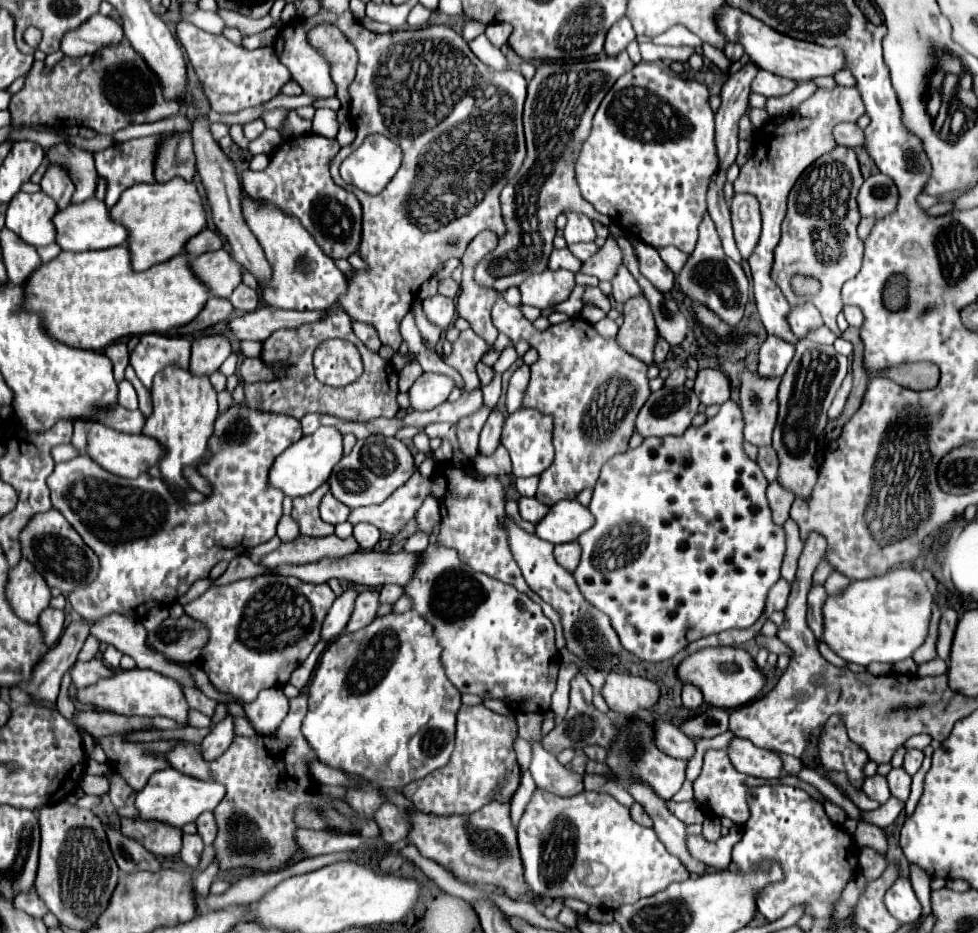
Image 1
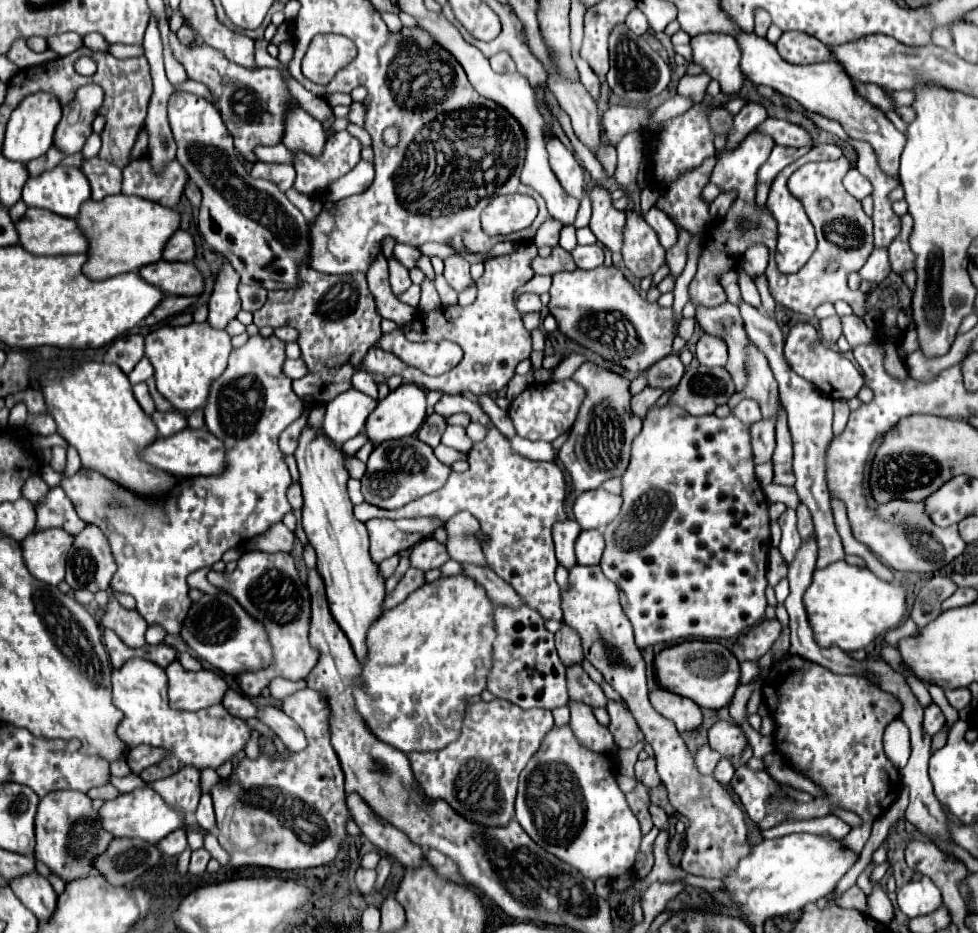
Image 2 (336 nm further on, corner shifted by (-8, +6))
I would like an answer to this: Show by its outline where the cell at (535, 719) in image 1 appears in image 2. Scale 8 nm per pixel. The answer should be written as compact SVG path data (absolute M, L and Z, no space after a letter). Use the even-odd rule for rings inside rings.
M574 665L566 671L566 681L568 681L568 693L570 701L580 701L590 707L606 707L608 697L604 691L584 673L580 665Z

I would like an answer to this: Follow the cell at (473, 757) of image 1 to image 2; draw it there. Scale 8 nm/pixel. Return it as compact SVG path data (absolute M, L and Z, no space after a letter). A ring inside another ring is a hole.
M510 701L468 705L458 741L436 753L410 753L416 781L432 799L446 799L460 815L482 825L506 825L514 817L514 797L518 775L540 749L540 741L552 729L554 719L548 709L520 709Z

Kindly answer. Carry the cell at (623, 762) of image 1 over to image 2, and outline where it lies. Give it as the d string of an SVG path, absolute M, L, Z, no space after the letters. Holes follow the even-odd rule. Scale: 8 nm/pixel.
M704 743L704 745L700 745L700 747L692 753L692 757L694 757L696 769L698 769L702 775L712 775L714 767L716 767L716 763L720 761L722 755L716 753L714 749L710 749L708 743Z

